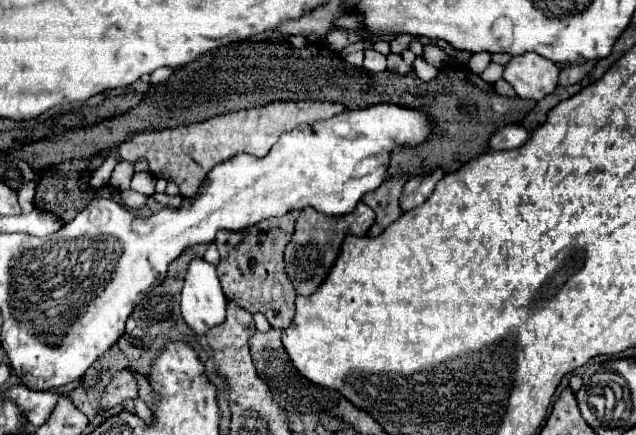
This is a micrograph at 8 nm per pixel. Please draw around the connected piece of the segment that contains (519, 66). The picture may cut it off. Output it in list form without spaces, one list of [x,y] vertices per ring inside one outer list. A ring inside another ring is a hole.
[[[536,52],[514,56],[504,70],[504,80],[510,82],[520,98],[542,100],[558,86],[560,68]]]

